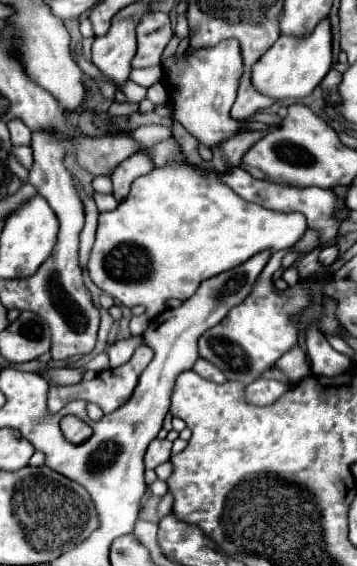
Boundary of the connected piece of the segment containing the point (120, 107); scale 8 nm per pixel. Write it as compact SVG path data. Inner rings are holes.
M113 102L109 108L109 116L117 118L117 116L129 116L133 112L139 110L137 102Z

